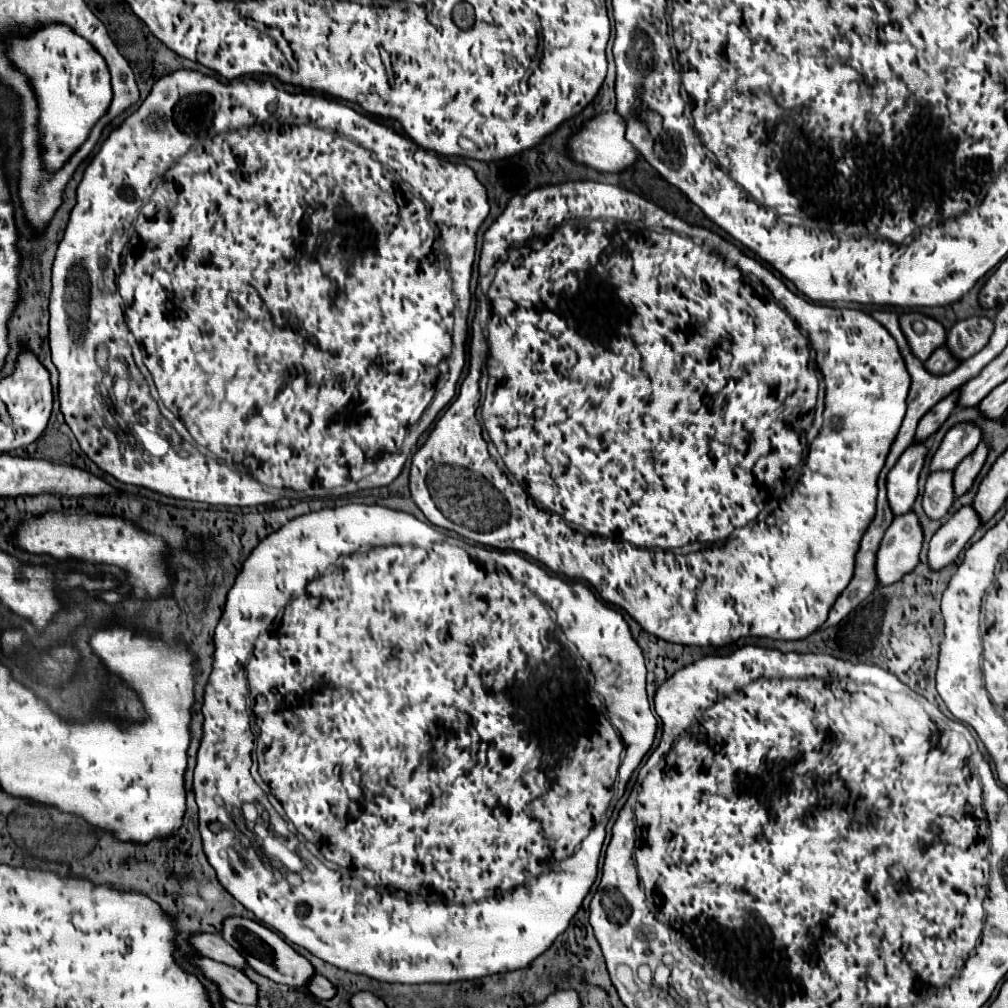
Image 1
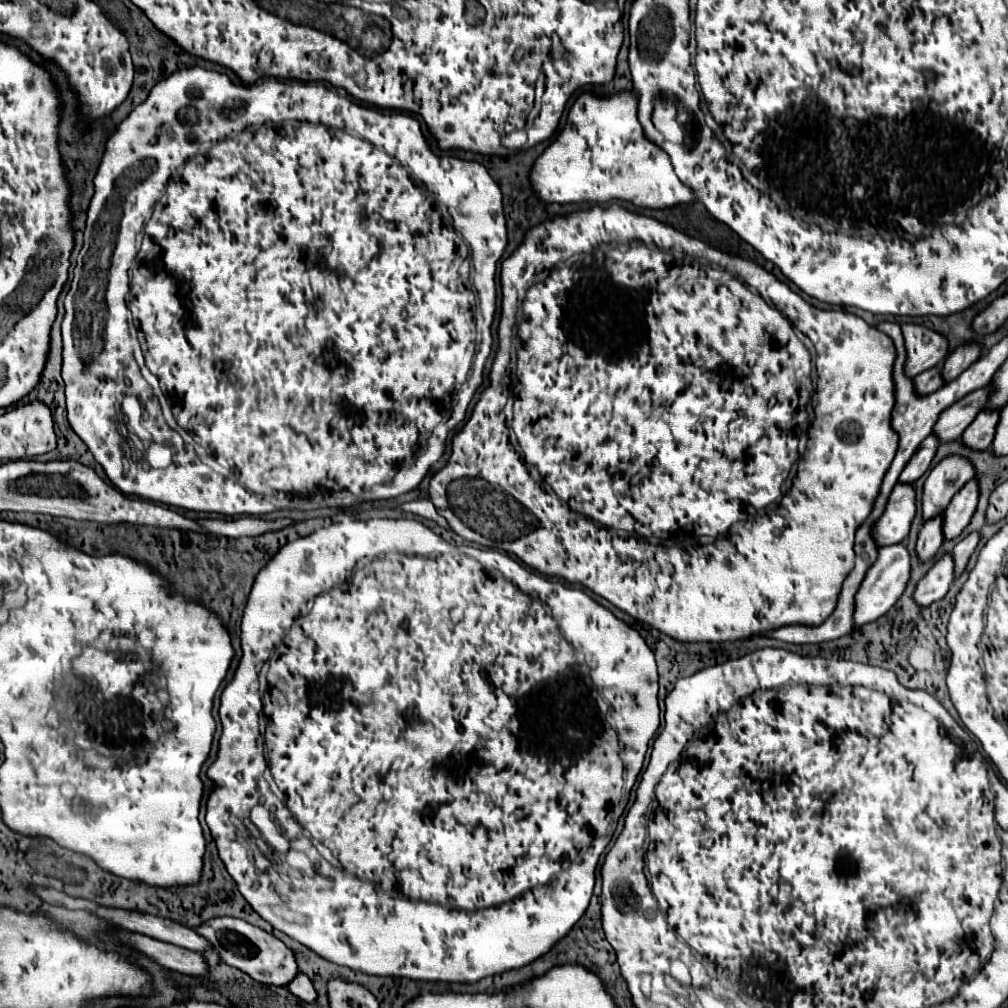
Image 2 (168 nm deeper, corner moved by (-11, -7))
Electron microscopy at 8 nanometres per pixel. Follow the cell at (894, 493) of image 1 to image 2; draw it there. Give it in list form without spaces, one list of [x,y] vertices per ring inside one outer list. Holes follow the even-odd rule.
[[[898,483],[888,499],[882,519],[874,525],[874,539],[880,547],[900,543],[908,537],[910,525],[916,517],[916,491]]]

